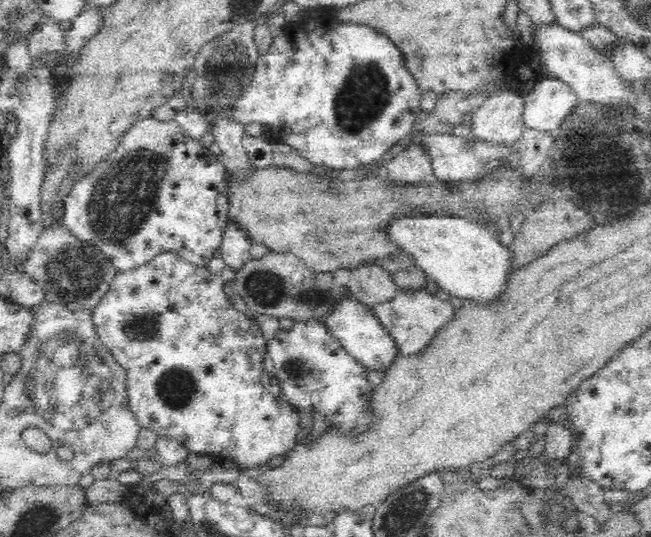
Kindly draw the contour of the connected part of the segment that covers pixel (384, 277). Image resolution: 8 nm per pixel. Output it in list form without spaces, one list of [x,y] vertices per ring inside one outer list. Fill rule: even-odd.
[[[362,262],[352,268],[347,285],[354,298],[365,305],[378,304],[396,296],[399,290],[394,273],[378,262]]]

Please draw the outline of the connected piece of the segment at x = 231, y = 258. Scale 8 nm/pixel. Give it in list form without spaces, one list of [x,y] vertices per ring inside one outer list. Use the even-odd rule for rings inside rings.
[[[228,223],[218,254],[228,268],[239,271],[251,259],[250,247],[251,242],[246,239],[246,235],[238,227],[229,226]]]

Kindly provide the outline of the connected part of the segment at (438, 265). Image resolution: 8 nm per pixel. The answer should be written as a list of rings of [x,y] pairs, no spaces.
[[[412,212],[403,213],[402,218],[392,218],[394,220],[382,228],[388,242],[396,244],[412,258],[415,266],[426,272],[445,292],[467,300],[498,296],[502,292],[503,281],[510,270],[510,252],[492,231],[468,217],[455,215]]]

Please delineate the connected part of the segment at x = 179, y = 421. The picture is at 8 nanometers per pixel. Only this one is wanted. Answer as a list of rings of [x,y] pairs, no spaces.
[[[162,253],[156,260],[148,264],[138,265],[127,271],[120,271],[112,281],[108,292],[93,308],[93,321],[103,345],[115,354],[118,362],[128,372],[128,392],[130,408],[136,413],[140,426],[150,428],[160,437],[178,439],[182,443],[190,438],[190,450],[194,454],[207,453],[208,455],[231,458],[237,467],[243,470],[262,467],[274,456],[288,454],[299,442],[296,435],[299,432],[299,416],[288,407],[284,400],[275,401],[274,395],[264,385],[266,378],[267,342],[262,325],[258,322],[256,313],[236,309],[234,302],[224,292],[224,280],[219,274],[214,274],[208,266],[198,266],[187,263],[174,253]]]

